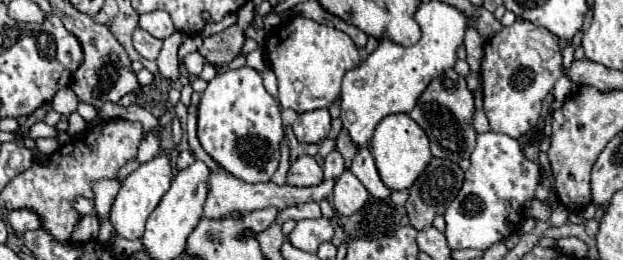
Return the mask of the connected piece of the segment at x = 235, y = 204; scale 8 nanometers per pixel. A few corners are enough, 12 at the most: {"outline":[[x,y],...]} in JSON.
{"outline":[[210,173],[204,215],[220,219],[266,207],[324,201],[334,181],[314,187],[244,183]]}

